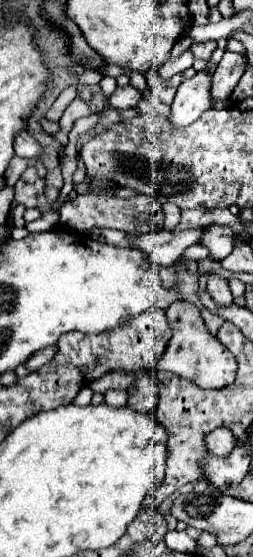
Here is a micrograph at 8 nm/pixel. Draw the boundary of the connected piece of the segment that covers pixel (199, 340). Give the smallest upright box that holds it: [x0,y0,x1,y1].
[157,300,237,388]

